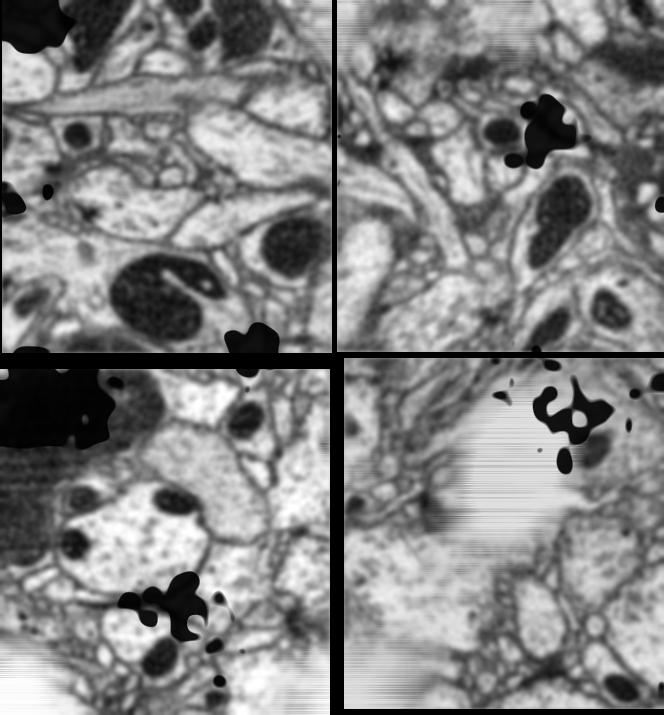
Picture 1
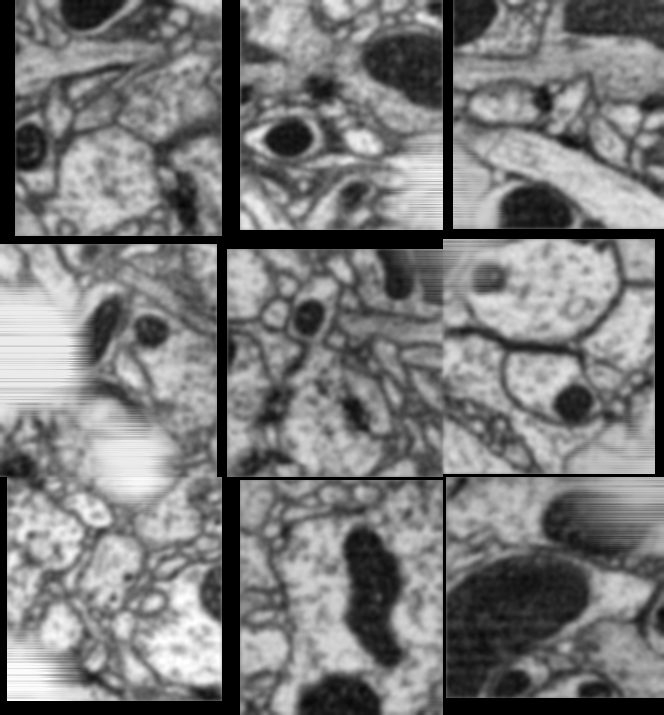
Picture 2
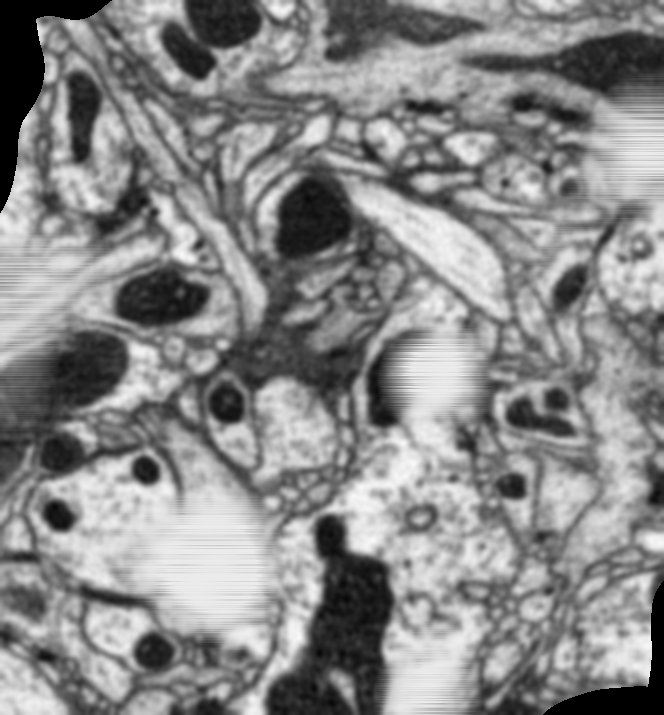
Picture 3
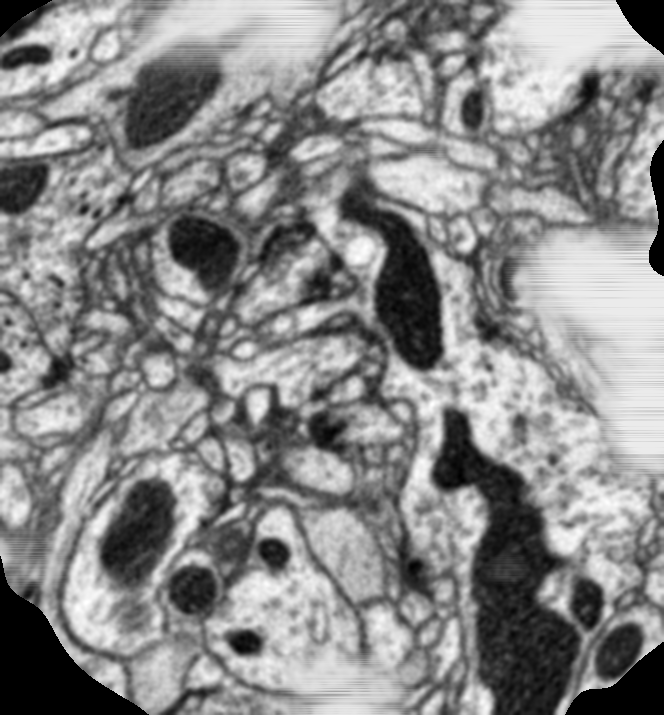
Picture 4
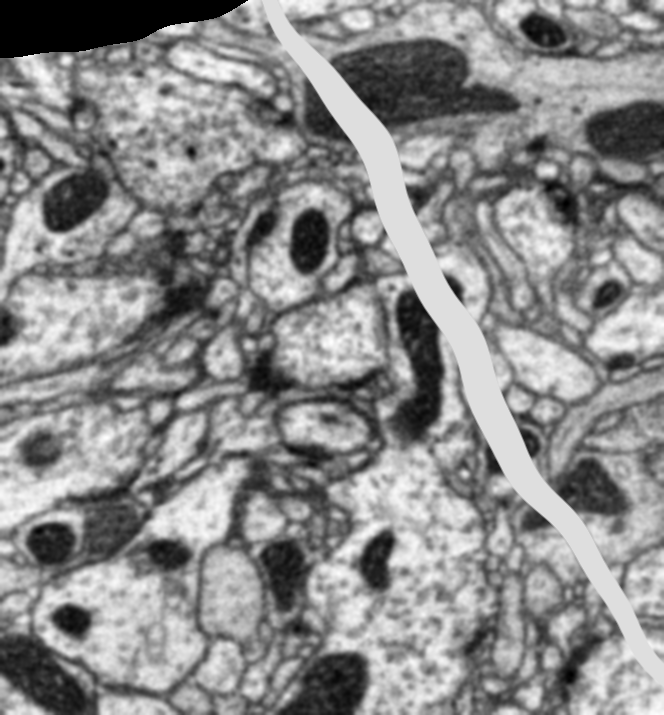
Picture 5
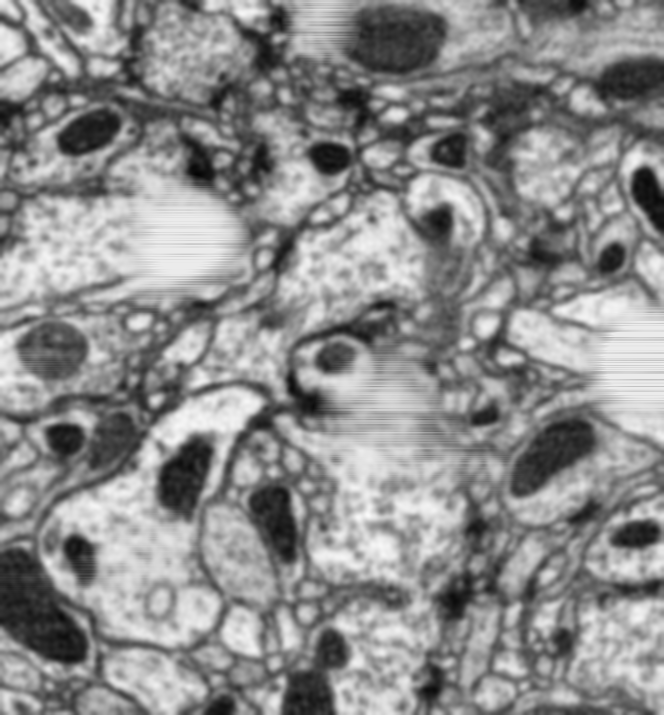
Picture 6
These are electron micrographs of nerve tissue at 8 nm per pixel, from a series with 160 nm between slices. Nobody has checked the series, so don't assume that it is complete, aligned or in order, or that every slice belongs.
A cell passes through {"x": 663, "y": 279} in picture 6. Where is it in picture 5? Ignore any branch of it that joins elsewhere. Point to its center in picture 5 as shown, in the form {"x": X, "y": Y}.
{"x": 644, "y": 267}

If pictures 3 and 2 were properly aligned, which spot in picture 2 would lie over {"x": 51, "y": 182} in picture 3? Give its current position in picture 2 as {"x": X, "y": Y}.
{"x": 272, "y": 428}

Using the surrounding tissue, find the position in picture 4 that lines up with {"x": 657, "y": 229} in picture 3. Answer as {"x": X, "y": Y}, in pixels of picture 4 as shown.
{"x": 506, "y": 38}

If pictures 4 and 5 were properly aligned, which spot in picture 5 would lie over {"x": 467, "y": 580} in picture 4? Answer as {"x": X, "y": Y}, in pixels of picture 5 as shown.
{"x": 312, "y": 660}

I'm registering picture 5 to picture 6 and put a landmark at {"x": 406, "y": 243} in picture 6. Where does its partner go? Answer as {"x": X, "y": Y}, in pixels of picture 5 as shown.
{"x": 391, "y": 323}

